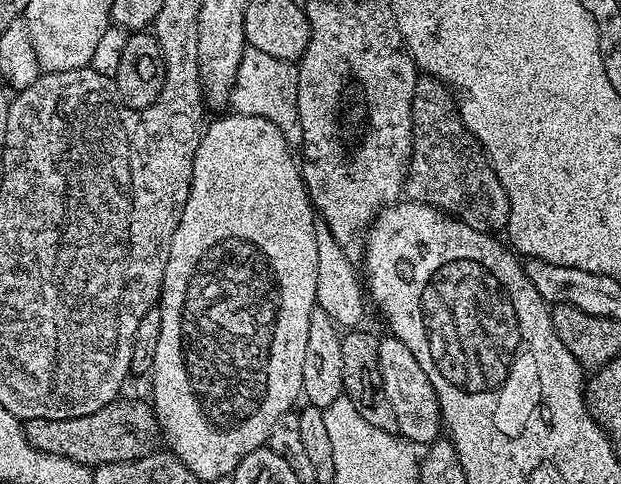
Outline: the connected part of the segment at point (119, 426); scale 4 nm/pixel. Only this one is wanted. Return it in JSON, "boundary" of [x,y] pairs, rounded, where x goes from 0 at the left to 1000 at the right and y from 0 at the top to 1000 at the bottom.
{"boundary":[[[187,822],[167,843],[134,862],[47,866],[39,878],[42,909],[66,934],[110,944],[143,965],[222,948],[246,930],[258,895],[254,866],[237,826],[203,822]]]}

